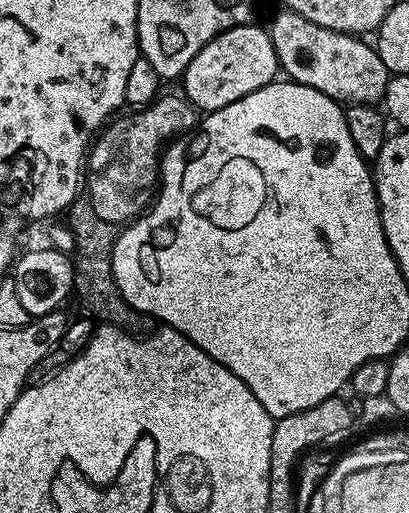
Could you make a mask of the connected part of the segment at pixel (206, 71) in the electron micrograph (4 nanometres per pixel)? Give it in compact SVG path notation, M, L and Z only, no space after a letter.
M233 24L200 49L198 56L190 60L182 75L182 89L192 105L200 112L221 110L263 86L277 81L280 61L274 52L272 37L262 25Z

